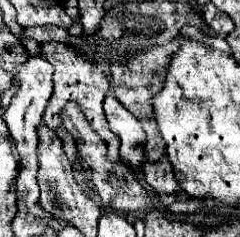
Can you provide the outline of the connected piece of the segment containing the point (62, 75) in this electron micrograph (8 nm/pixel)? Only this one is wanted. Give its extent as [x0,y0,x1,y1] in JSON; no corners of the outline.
[41,42,119,162]

